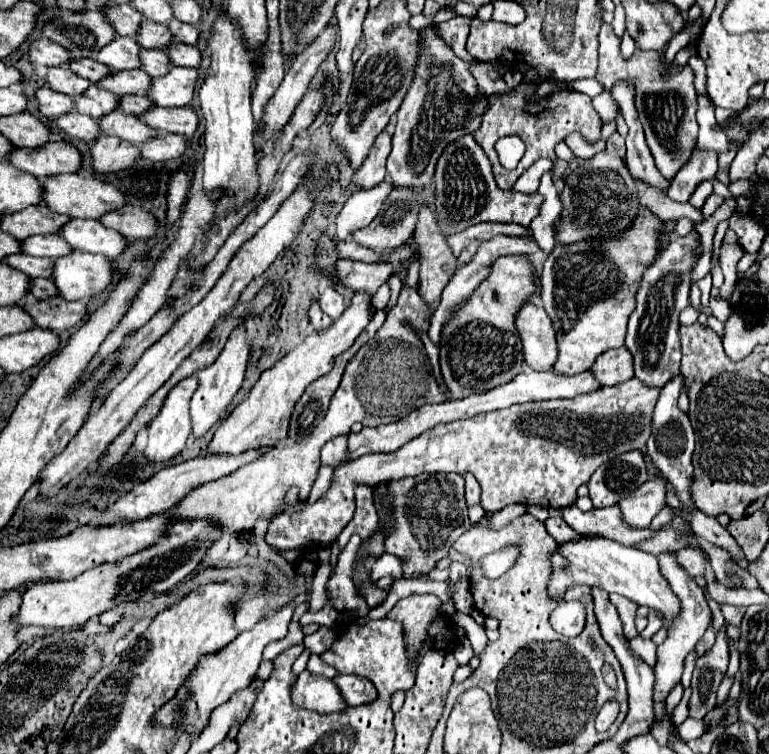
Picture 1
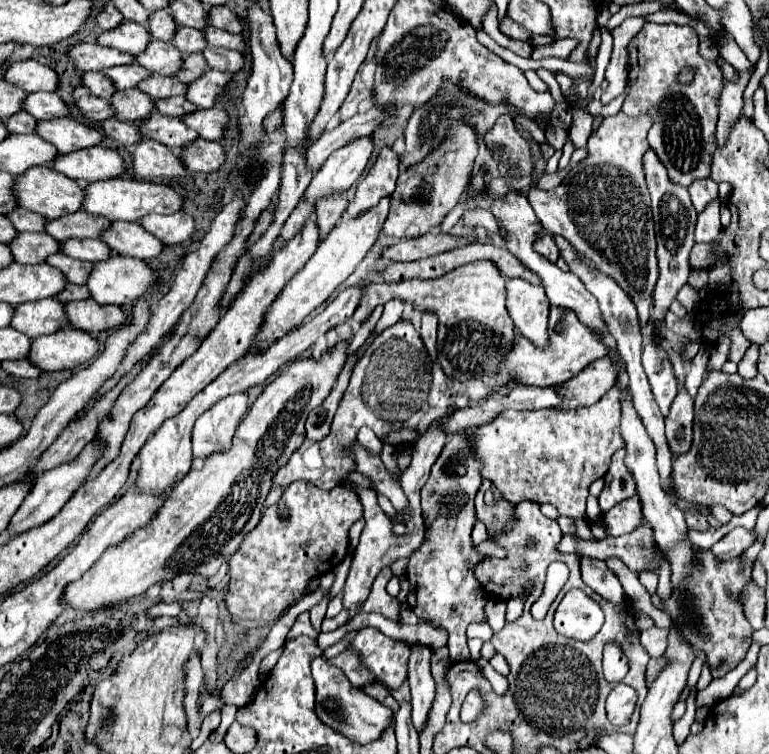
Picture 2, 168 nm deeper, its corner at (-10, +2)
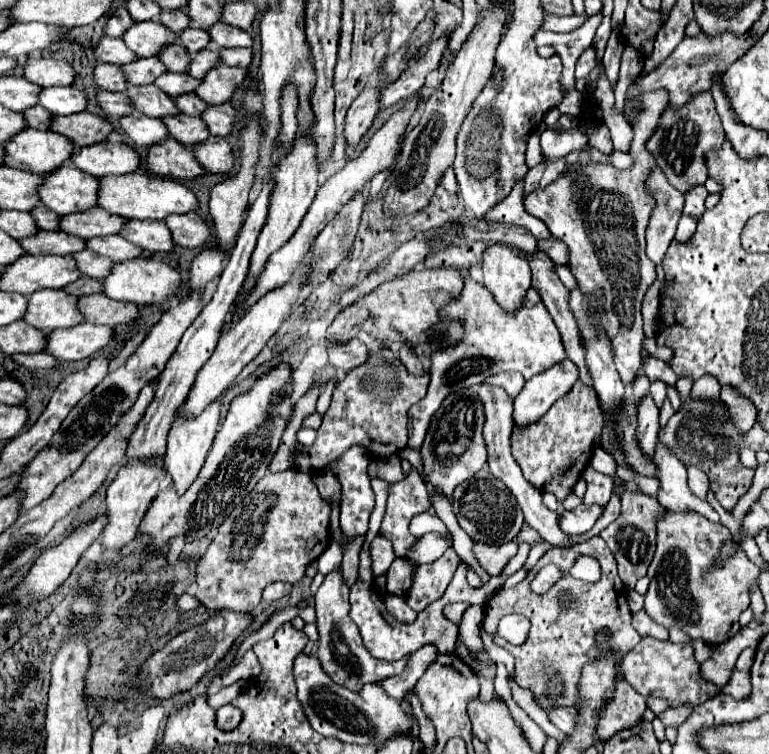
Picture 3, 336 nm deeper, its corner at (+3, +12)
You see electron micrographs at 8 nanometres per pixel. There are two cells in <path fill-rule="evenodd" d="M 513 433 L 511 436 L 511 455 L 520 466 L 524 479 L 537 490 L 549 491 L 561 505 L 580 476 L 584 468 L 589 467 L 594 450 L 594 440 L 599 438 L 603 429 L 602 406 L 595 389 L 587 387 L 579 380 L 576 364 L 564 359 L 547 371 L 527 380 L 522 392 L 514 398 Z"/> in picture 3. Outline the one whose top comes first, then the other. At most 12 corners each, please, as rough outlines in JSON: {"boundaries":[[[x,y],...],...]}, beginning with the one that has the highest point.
{"boundaries":[[[564,359],[527,380],[513,422],[527,430],[579,380]],[[580,380],[511,455],[524,479],[561,505],[603,429],[595,389]]]}

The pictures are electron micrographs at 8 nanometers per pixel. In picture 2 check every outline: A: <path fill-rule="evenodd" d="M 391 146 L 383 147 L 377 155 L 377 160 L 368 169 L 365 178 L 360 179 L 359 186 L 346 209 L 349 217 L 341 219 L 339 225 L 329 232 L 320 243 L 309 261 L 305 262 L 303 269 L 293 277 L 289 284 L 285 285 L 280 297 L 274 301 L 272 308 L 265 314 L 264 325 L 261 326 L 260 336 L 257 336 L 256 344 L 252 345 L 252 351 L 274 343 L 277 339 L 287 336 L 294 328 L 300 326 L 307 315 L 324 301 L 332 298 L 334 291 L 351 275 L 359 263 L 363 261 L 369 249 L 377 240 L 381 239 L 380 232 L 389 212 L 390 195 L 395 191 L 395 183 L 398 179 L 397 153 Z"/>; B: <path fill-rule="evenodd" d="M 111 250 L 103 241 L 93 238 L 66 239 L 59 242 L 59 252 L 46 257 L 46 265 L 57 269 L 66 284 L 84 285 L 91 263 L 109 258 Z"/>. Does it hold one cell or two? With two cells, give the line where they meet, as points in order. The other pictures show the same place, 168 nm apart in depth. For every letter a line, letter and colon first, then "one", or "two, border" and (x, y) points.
A: two, border (389, 196), (385, 195), (372, 206), (354, 216), (349, 216)
B: two, border (59, 252), (75, 258), (90, 263)

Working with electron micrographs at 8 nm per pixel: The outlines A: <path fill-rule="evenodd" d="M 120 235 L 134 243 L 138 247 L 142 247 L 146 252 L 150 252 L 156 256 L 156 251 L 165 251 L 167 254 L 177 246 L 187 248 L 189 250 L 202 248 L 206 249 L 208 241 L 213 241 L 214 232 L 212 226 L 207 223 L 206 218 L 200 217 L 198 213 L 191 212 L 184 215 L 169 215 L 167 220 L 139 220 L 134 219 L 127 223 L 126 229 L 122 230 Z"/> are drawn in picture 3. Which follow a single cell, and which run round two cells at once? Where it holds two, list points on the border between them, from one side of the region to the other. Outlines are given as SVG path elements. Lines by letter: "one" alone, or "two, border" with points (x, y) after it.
A: two, border (165, 220), (164, 222), (171, 233), (173, 242), (177, 245)

